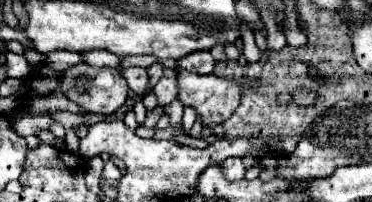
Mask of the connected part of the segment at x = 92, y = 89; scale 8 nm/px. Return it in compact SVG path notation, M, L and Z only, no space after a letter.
M75 64L65 70L61 90L85 112L109 116L125 104L129 84L121 76L119 68Z

